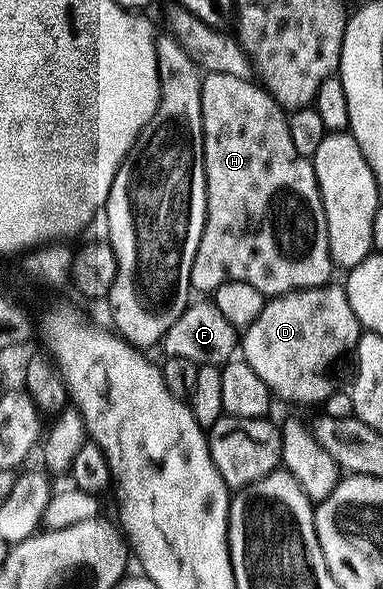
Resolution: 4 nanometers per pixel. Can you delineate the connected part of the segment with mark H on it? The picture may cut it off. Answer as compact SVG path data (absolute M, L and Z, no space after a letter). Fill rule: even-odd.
M208 73L201 80L201 128L203 129L203 153L205 154L205 224L199 237L199 249L195 249L195 261L191 265L191 287L194 292L212 293L227 281L247 281L255 285L266 297L286 295L289 291L304 291L306 287L324 287L335 272L333 258L329 256L329 230L325 220L325 206L321 203L321 191L317 188L317 174L310 156L299 153L291 141L291 129L286 112L252 78L231 77L227 73Z

